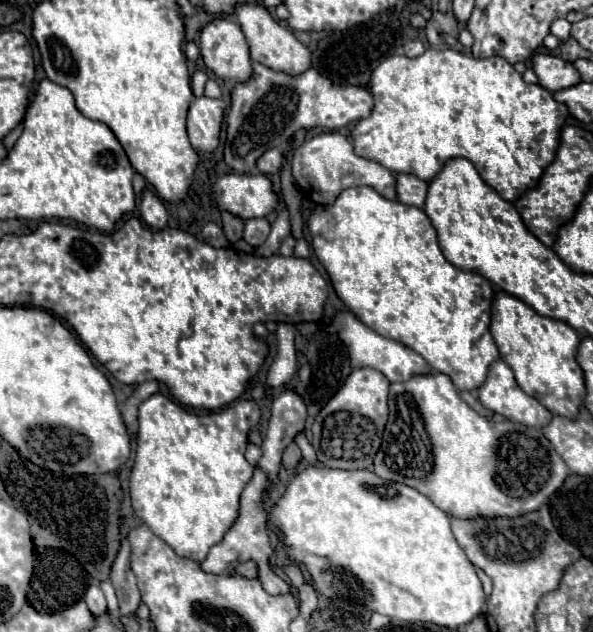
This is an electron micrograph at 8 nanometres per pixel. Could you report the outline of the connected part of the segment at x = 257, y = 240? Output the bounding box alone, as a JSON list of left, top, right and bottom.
[243,217,269,247]

